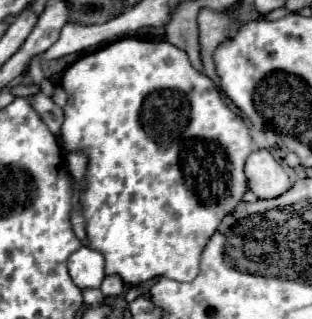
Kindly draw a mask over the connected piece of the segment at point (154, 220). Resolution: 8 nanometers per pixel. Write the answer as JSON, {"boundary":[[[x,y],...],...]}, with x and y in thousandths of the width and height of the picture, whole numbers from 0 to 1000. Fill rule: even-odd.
{"boundary":[[[378,122],[321,160],[301,160],[288,172],[256,179],[244,197],[231,197],[199,229],[199,273],[218,292],[218,323],[205,335],[205,386],[199,386],[199,448],[218,473],[269,473],[288,498],[282,542],[276,542],[276,599],[256,611],[276,674],[276,730],[288,774],[333,799],[340,818],[340,862],[378,862],[410,893],[449,893],[462,881],[481,881],[494,868],[538,868],[558,881],[615,881],[635,862],[641,799],[667,762],[667,749],[699,718],[712,680],[724,668],[744,668],[763,636],[776,636],[782,605],[795,592],[788,549],[782,549],[782,511],[788,492],[814,473],[808,423],[788,392],[788,379],[756,361],[718,317],[679,248],[667,248],[654,229],[628,223],[596,166],[571,147],[545,141],[538,129],[449,129],[449,122]]]}

